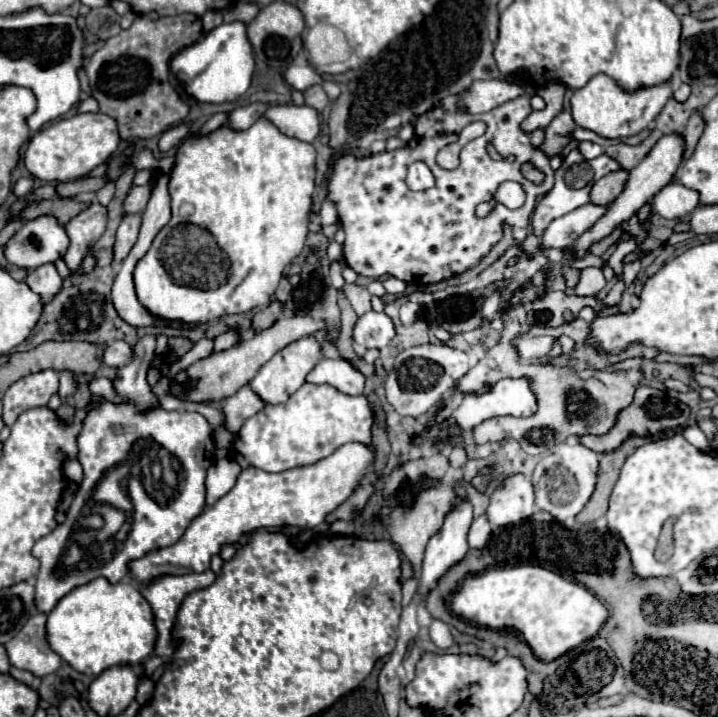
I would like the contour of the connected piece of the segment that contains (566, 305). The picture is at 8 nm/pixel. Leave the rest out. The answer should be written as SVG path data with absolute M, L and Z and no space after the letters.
M545 291L537 301L527 305L527 319L539 327L559 327L577 319L583 307L591 307L595 313L605 311L605 303L597 297L567 295L563 291Z

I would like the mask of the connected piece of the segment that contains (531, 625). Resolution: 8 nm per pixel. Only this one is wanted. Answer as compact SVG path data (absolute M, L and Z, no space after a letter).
M514 565L511 569L487 569L479 575L471 575L461 583L459 591L453 593L453 597L449 599L449 607L461 619L475 621L481 627L489 629L509 627L519 631L523 641L529 643L535 657L541 661L553 661L563 653L579 647L583 641L595 637L609 615L607 607L589 589L585 589L585 585L567 581L561 575L547 571L540 565Z

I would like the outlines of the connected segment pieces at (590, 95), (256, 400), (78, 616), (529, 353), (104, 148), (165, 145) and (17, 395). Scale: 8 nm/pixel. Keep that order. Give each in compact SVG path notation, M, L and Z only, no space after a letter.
M599 73L583 89L573 91L571 113L579 127L591 129L609 139L617 139L617 137L625 139L625 137L637 135L643 129L647 129L655 121L655 117L663 111L665 103L671 99L671 95L673 95L671 81L663 81L653 87L639 87L635 91L625 91L609 75Z
M243 385L233 397L225 399L223 419L225 419L227 429L231 433L237 433L241 429L241 425L249 417L259 413L263 407L265 407L265 401L261 401L261 397L257 397L257 393L253 393L253 389L249 389L249 385Z
M97 577L85 585L75 587L47 613L49 647L75 671L85 675L99 675L107 667L129 663L143 663L155 645L155 623L151 605L143 599L137 587L127 583L109 583Z
M517 337L515 339L515 349L519 353L519 357L523 361L529 361L529 359L537 359L537 357L543 357L549 353L551 349L551 343L553 343L553 337Z
M103 113L73 115L69 119L55 121L31 139L25 151L25 167L41 181L75 181L103 165L117 151L119 141L121 137L113 117L105 117Z
M185 123L167 129L159 139L159 151L169 151L177 143L181 143L187 137L187 133L189 133L189 125L185 125Z
M53 369L39 371L19 379L7 389L7 393L1 399L3 423L7 427L13 427L13 423L21 413L25 413L25 409L47 407L49 399L57 393L57 387L59 387L59 373Z

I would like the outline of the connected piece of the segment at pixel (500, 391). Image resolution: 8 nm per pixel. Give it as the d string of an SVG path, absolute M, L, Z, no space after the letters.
M517 377L517 379L501 379L495 385L491 385L491 389L487 389L485 393L465 393L459 409L453 409L453 413L443 421L443 429L455 425L457 429L461 429L463 433L471 433L479 423L483 423L485 419L491 417L531 417L537 411L537 397L531 389L531 381L529 377Z

